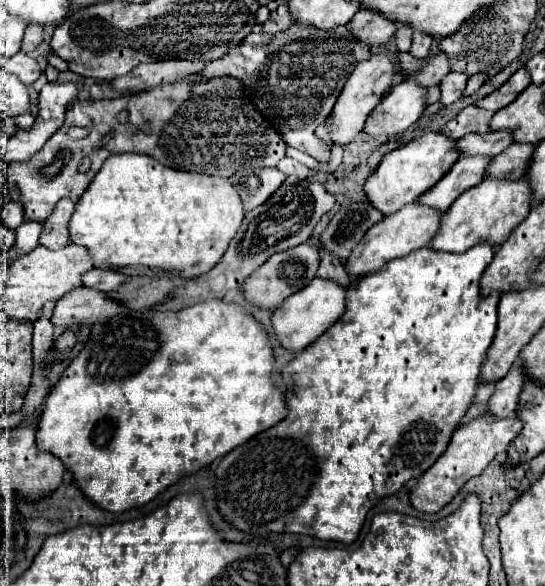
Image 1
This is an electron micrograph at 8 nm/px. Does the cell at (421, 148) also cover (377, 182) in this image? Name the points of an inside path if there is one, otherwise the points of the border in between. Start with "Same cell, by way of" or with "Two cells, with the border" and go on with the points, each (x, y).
Same cell, by way of (402, 156)

